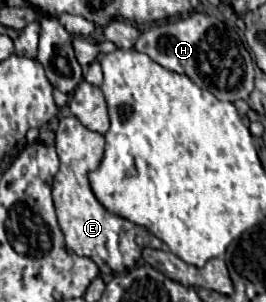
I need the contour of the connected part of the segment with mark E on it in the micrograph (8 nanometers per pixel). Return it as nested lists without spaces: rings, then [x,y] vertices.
[[[63,117],[59,121],[57,155],[61,159],[59,173],[53,181],[53,201],[57,209],[57,219],[65,235],[65,243],[77,255],[85,255],[97,263],[101,275],[113,277],[117,273],[131,271],[141,259],[141,247],[135,243],[135,225],[123,217],[109,213],[93,195],[89,187],[89,173],[101,165],[105,139],[99,133],[89,131],[75,117]]]

